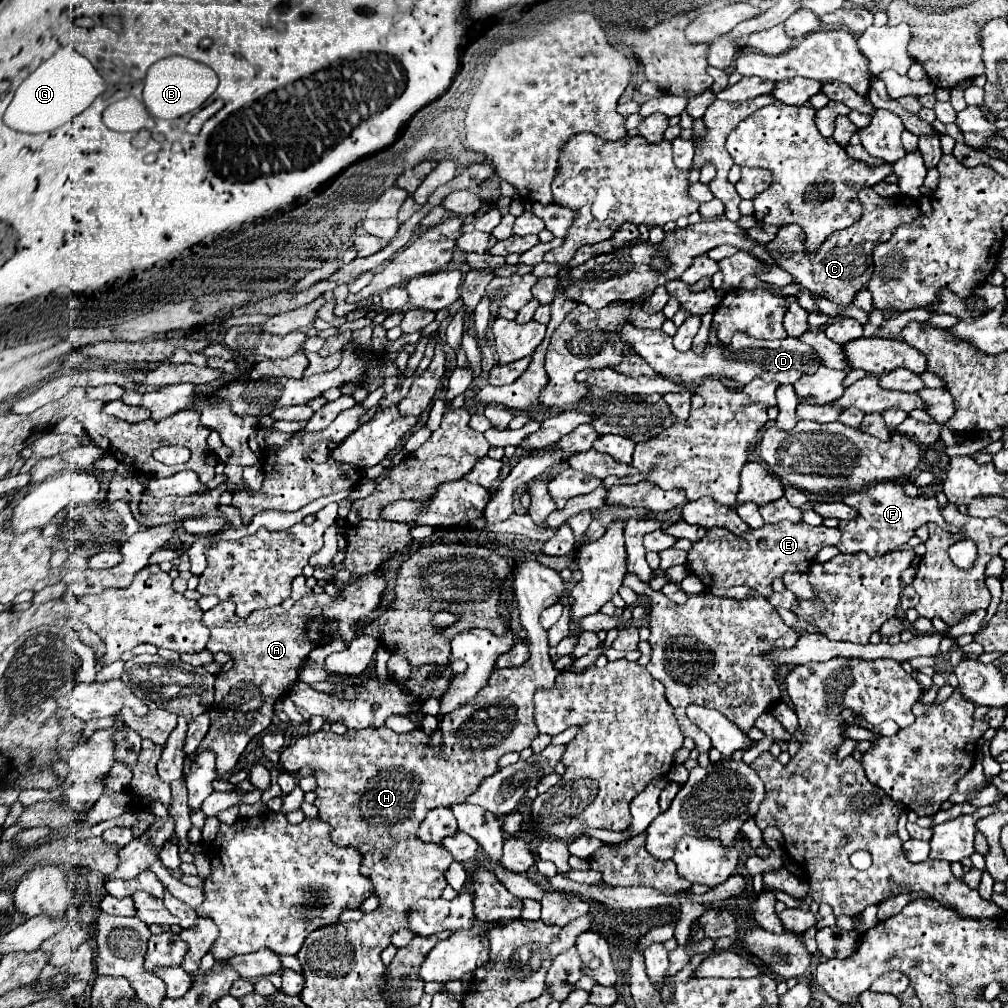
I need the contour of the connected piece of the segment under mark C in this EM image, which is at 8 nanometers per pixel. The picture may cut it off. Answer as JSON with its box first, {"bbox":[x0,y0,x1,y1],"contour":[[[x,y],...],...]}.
{"bbox":[767,188,921,304],"contour":[[[863,188],[859,192],[859,202],[863,204],[863,218],[855,222],[855,226],[847,230],[833,232],[827,242],[819,248],[815,256],[807,256],[803,252],[803,230],[795,224],[779,228],[775,240],[767,244],[767,252],[773,256],[779,268],[789,272],[805,290],[817,296],[825,296],[827,300],[835,304],[849,304],[853,302],[855,294],[863,288],[867,288],[871,274],[873,274],[873,248],[885,240],[891,238],[893,230],[899,224],[913,222],[921,210],[919,204],[912,198],[904,195],[889,200],[893,208],[883,208],[883,198],[877,196],[871,188]]]}

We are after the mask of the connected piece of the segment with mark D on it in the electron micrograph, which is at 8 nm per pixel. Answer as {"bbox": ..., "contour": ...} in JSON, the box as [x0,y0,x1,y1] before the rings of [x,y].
{"bbox":[617,324,823,386],"contour":[[[625,324],[617,332],[619,340],[631,344],[639,356],[643,356],[651,368],[661,372],[663,376],[679,382],[689,384],[699,378],[709,376],[723,376],[739,382],[741,386],[749,384],[753,378],[761,378],[765,382],[777,382],[777,384],[795,384],[803,374],[813,374],[823,362],[811,346],[801,342],[799,338],[783,338],[783,340],[751,340],[751,336],[735,336],[731,346],[707,346],[707,352],[703,356],[697,356],[691,352],[677,352],[673,348],[671,336],[663,334],[661,330],[639,330],[631,324]]]}

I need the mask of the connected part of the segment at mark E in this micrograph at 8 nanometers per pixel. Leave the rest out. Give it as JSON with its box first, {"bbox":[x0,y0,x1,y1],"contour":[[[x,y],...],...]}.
{"bbox":[687,520,839,596],"contour":[[[789,520],[763,524],[759,530],[749,530],[741,536],[735,536],[727,528],[711,528],[699,542],[693,544],[687,566],[707,588],[749,586],[761,596],[769,596],[773,592],[771,582],[775,578],[781,578],[783,572],[807,572],[817,552],[825,546],[835,546],[839,538],[839,528],[813,528],[803,522],[793,524]]]}

